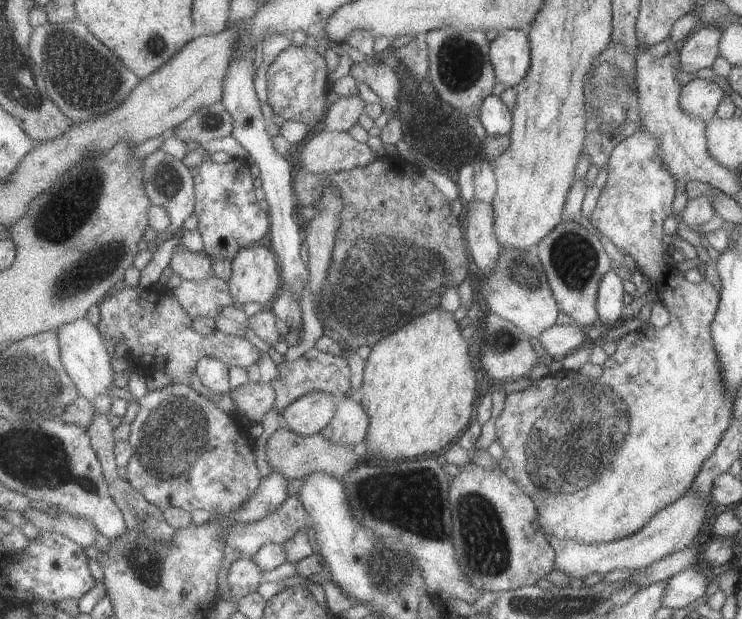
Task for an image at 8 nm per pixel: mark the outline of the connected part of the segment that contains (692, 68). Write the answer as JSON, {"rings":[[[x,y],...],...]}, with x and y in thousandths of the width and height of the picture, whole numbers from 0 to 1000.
{"rings":[[[943,42],[927,55],[914,73],[916,115],[934,120],[945,110],[957,108],[969,90],[966,69],[972,55],[972,47],[953,42]]]}

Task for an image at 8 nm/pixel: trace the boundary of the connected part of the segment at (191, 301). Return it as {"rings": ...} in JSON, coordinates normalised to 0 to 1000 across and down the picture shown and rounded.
{"rings":[[[284,444],[272,454],[249,454],[230,468],[259,511],[291,514],[301,496],[317,493],[309,457]]]}

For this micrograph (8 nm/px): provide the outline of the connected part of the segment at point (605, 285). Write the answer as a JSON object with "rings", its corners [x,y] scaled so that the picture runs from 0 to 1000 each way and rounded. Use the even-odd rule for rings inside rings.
{"rings":[[[826,433],[817,436],[806,456],[802,498],[806,520],[818,528],[827,527],[838,519],[837,498],[840,498],[840,465],[837,451]]]}

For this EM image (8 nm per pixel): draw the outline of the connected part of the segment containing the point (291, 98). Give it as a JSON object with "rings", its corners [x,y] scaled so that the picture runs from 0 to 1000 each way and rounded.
{"rings":[[[412,71],[400,76],[389,74],[379,82],[371,94],[368,103],[360,110],[360,160],[358,163],[368,174],[368,179],[380,187],[385,195],[406,195],[416,207],[429,212],[433,207],[433,191],[439,187],[443,174],[443,113],[441,113],[441,97],[435,92],[434,82]]]}

